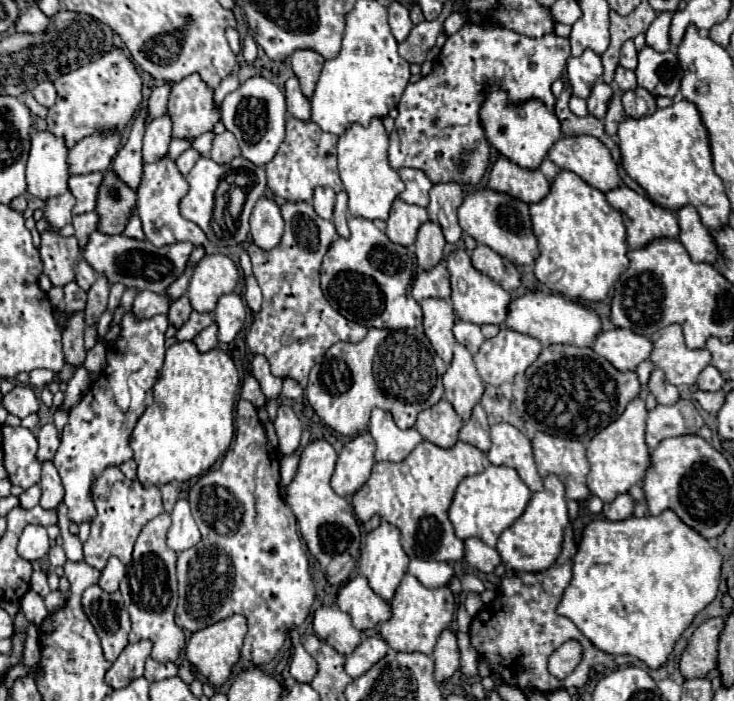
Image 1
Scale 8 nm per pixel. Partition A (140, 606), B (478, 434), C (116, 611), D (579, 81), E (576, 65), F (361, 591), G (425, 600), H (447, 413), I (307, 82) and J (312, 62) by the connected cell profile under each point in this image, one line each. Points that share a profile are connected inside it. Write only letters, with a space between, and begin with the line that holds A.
A
B
C
D E
F
G
H
I J

